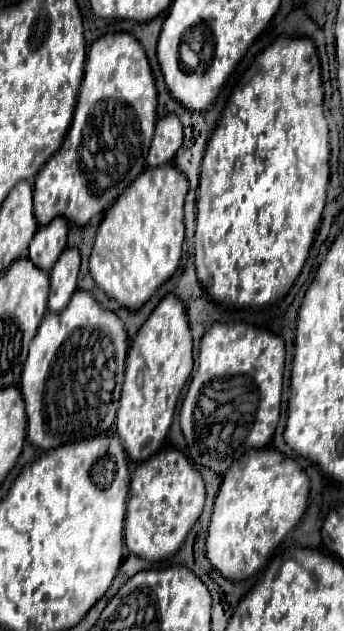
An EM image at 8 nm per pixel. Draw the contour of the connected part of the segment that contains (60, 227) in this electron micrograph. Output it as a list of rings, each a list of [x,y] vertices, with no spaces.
[[[55,218],[47,226],[41,226],[29,246],[29,260],[49,272],[61,252],[65,250],[65,240],[67,240],[67,220],[65,218]]]

